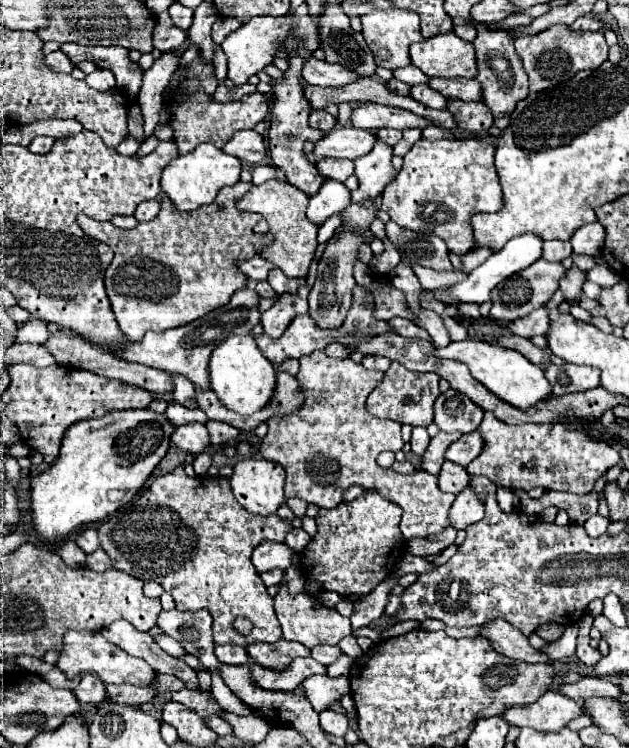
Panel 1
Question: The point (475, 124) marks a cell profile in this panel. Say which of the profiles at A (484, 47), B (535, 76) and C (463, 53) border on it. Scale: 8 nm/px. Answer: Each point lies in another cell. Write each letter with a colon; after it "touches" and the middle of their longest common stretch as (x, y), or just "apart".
A: touches (488, 108)
B: apart
C: apart

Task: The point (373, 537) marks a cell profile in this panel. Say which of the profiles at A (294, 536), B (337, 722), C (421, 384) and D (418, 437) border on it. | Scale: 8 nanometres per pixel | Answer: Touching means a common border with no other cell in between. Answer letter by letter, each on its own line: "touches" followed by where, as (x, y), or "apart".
A: touches (307, 545)
B: apart
C: apart
D: apart

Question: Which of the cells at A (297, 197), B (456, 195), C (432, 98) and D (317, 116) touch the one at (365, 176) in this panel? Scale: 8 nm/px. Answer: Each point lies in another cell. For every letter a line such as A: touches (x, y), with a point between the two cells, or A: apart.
A: apart
B: touches (388, 185)
C: apart
D: apart

